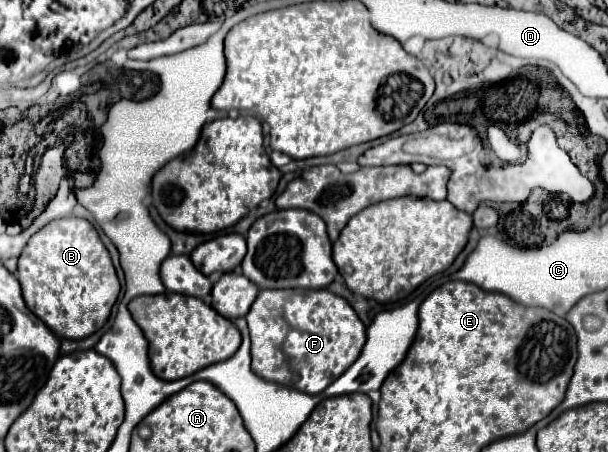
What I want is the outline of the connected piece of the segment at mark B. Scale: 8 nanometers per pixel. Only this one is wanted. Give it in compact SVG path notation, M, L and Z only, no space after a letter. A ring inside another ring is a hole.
M59 218L33 234L17 264L27 306L57 336L81 340L99 330L119 296L121 284L97 230L85 218Z

